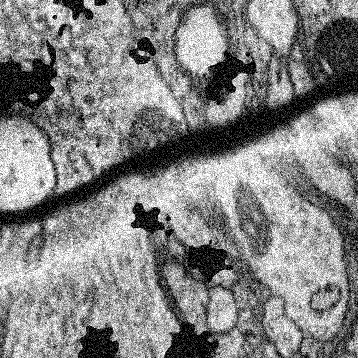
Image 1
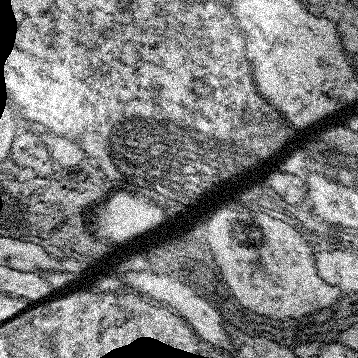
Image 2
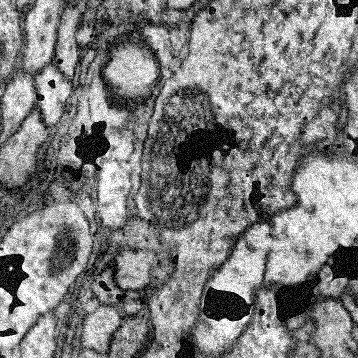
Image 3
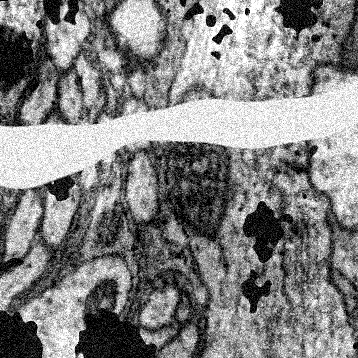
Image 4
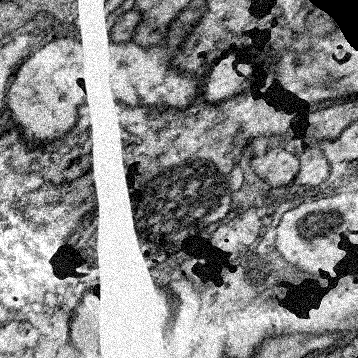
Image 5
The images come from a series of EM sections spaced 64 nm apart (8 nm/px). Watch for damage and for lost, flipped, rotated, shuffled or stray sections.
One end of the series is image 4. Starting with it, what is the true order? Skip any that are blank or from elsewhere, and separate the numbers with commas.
4, 1, 5, 3, 2

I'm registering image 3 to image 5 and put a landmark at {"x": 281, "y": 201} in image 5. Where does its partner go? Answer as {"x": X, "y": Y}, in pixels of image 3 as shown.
{"x": 102, "y": 247}

